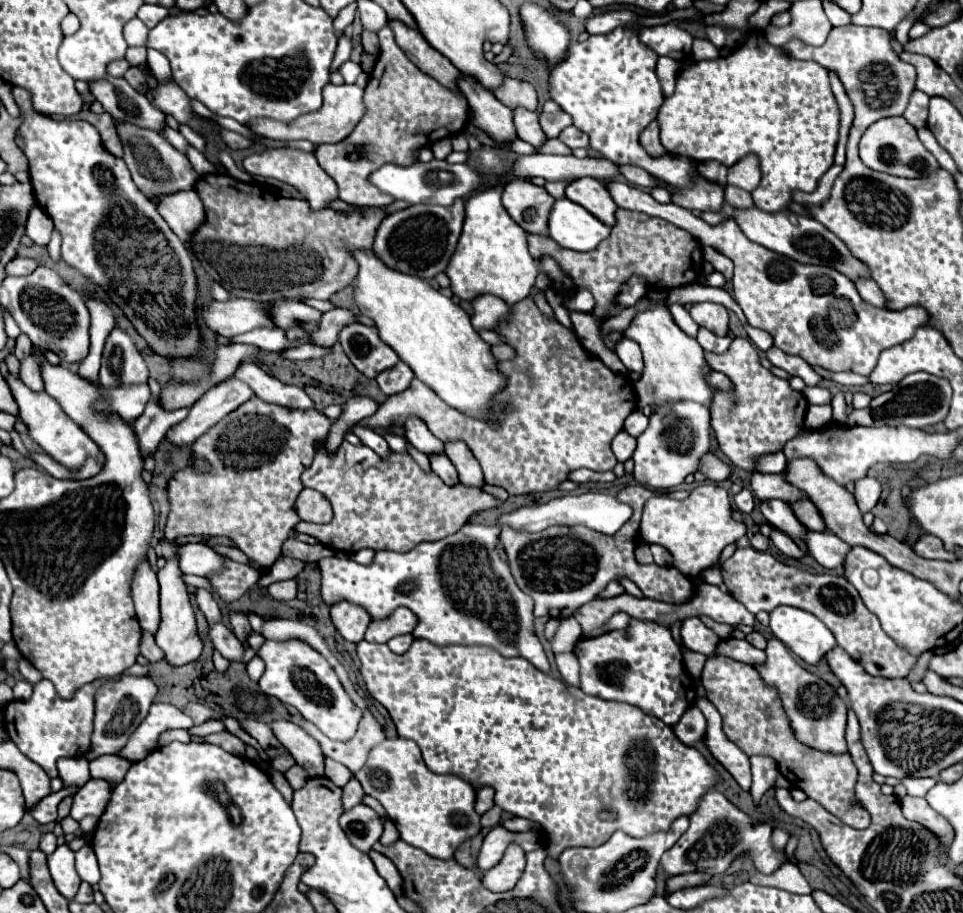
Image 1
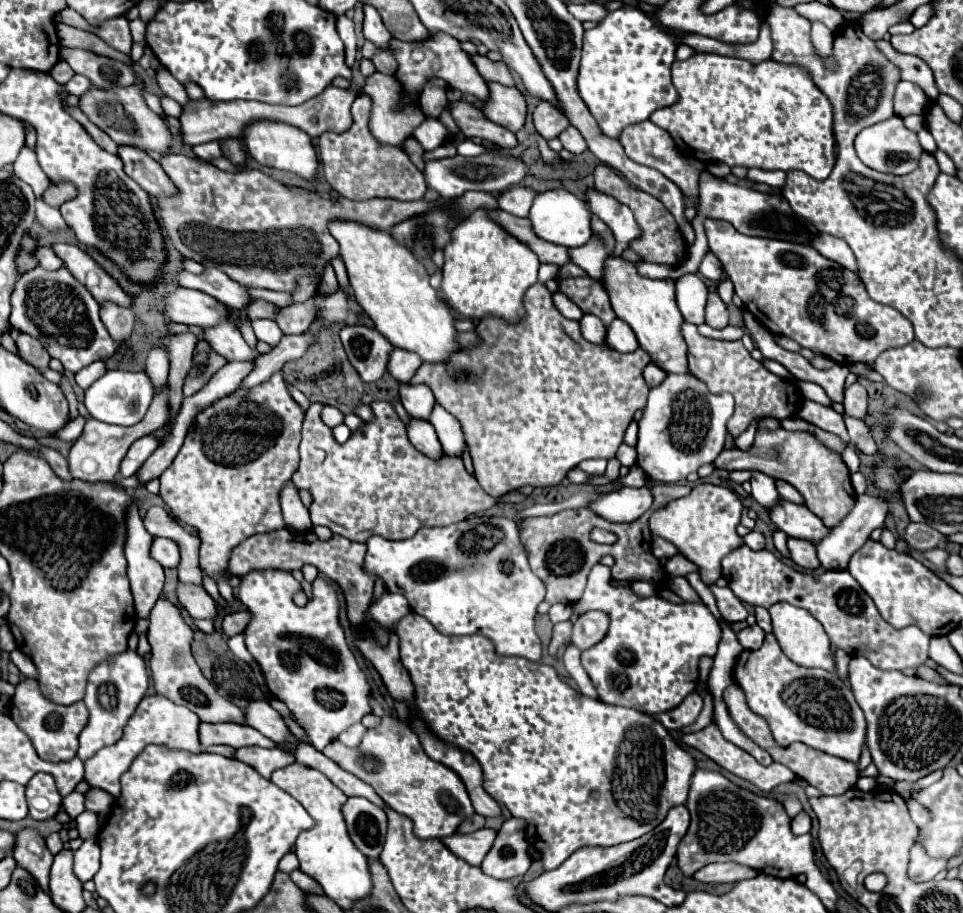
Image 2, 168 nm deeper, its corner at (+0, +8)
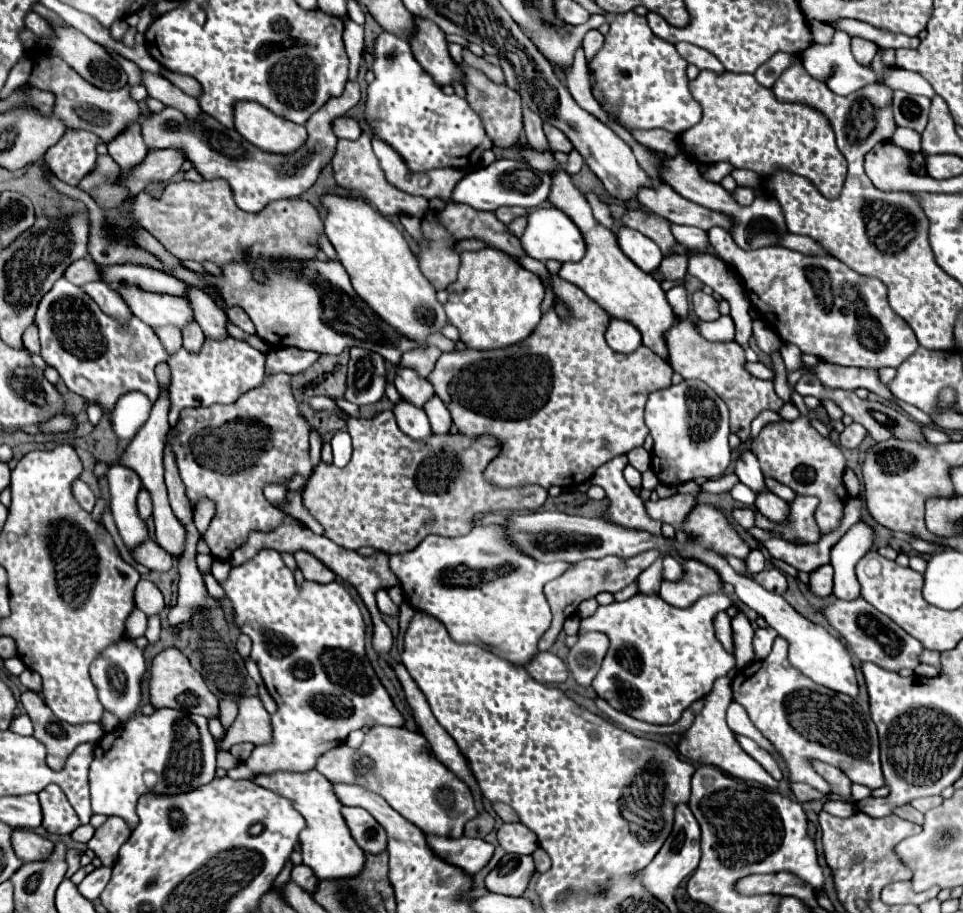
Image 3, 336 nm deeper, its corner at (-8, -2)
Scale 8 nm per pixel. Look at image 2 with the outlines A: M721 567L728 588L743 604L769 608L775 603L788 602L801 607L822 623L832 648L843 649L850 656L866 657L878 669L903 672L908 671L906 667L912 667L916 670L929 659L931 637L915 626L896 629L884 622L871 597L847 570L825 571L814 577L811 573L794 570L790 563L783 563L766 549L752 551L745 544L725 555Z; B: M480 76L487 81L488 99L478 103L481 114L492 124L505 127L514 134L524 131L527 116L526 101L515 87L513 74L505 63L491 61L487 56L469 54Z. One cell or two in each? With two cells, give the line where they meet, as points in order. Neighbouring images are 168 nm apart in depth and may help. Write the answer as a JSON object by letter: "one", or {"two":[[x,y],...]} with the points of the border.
{"A":"one","B":{"two":[[487,82],[494,81],[514,87]]}}

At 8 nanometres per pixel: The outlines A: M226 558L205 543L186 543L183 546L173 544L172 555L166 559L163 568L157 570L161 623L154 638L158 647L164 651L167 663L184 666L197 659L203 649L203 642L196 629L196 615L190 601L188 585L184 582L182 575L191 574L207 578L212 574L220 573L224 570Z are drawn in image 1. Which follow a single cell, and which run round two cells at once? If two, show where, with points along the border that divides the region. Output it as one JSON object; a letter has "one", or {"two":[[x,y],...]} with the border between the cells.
{"A":{"two":[[181,546],[178,550],[178,563],[184,573]]}}

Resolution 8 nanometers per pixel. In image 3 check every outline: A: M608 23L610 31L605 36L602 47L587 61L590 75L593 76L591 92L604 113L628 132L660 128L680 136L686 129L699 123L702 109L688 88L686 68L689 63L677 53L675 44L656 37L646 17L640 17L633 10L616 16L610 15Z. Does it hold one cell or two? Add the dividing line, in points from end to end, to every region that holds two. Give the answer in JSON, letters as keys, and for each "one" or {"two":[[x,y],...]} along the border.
{"A":"one"}

